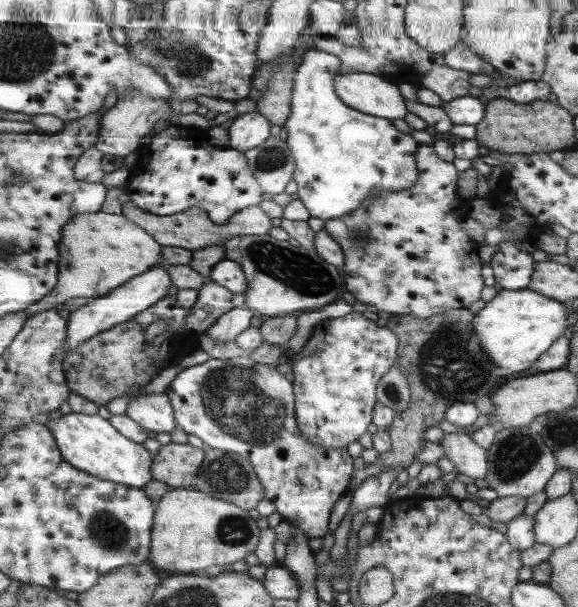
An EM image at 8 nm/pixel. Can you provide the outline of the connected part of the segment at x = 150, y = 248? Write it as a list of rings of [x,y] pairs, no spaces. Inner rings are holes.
[[[106,212],[78,214],[72,218],[63,228],[59,247],[59,284],[42,301],[35,302],[25,310],[30,317],[54,306],[59,308],[62,302],[72,298],[93,300],[111,293],[134,276],[154,268],[163,258],[163,246],[154,235],[148,234],[147,230],[130,222],[127,217]]]

